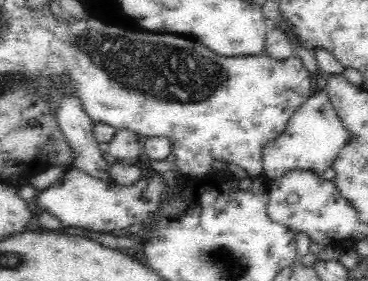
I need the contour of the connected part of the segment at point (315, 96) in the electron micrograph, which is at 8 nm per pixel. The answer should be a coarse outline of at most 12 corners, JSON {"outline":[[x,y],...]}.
{"outline":[[321,85],[263,149],[260,179],[322,176],[349,144]]}

